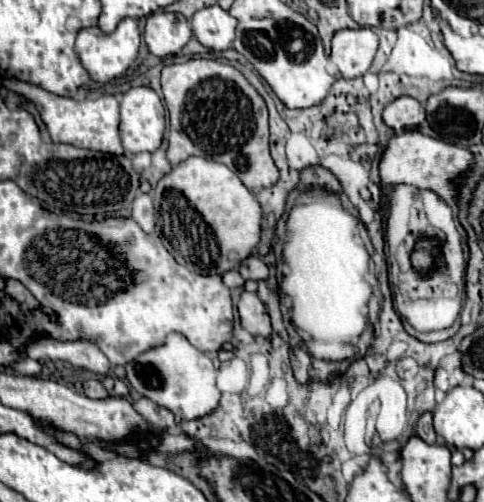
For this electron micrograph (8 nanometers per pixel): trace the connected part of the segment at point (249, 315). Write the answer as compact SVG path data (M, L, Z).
M243 291L237 309L239 309L239 319L241 319L243 329L247 329L251 335L261 335L261 337L271 335L271 321L257 293Z

